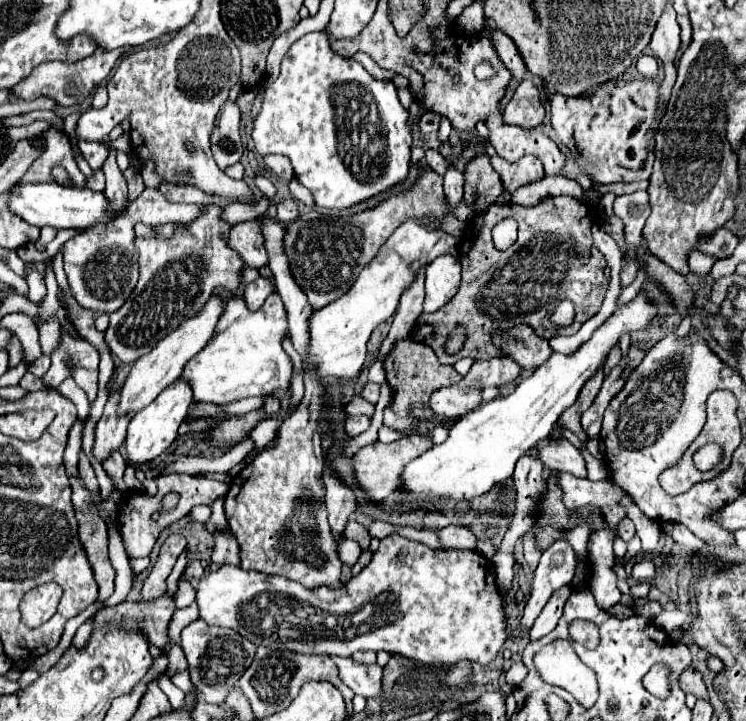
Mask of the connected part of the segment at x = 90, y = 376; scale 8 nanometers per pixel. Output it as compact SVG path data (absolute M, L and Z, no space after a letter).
M62 335L60 347L52 353L52 365L48 373L42 377L46 387L56 387L62 383L66 375L74 375L74 381L80 389L86 391L88 401L94 403L98 395L98 351L86 339L72 339L70 335Z

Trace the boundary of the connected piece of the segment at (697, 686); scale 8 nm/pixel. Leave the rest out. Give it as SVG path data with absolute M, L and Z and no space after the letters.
M686 667L682 673L680 673L680 687L682 691L688 691L688 693L694 693L696 697L708 697L706 693L706 685L702 681L702 673L696 671L694 667Z

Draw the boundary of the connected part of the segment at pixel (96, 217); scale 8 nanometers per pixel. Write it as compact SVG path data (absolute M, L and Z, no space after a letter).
M26 183L14 187L10 193L10 209L26 219L30 225L44 227L50 225L54 229L88 229L94 225L108 225L114 219L122 217L124 211L112 211L110 201L104 191L92 189L76 189L76 187L62 187L58 183Z

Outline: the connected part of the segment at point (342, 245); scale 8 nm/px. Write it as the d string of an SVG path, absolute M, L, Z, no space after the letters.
M424 167L420 169L410 189L406 189L406 193L400 191L372 209L346 217L310 211L292 221L286 227L284 245L290 257L290 267L294 269L294 277L298 285L302 285L302 289L306 291L310 303L320 309L330 301L342 297L342 293L346 293L350 285L354 285L362 267L370 263L380 245L386 243L386 239L402 221L406 221L406 217L422 217L424 213L444 217L446 211L442 209L442 195L442 177L430 167Z

